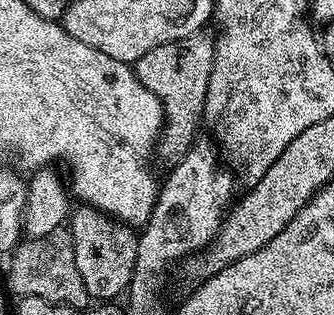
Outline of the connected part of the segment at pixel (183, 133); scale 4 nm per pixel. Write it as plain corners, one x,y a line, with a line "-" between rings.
201,30
181,40
154,46
142,58
138,58
134,71
138,82
146,86
158,98
164,111
164,127
156,141
155,159
171,166
182,162
184,155
192,149
198,139
196,131
202,128
206,86
210,86
210,74
214,64
214,40
207,31

